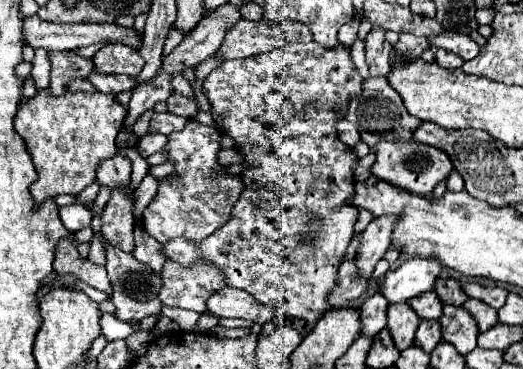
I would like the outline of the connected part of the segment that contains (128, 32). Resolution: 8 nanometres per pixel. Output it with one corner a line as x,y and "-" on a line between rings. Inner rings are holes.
29,16
23,22
23,30
25,30
25,42
33,48
45,48
49,52
55,50
75,50
81,46
91,46
91,44
99,44
99,42
123,42
127,46
133,48
141,48
141,34
135,28
125,28
119,24
49,24
43,22
39,16

